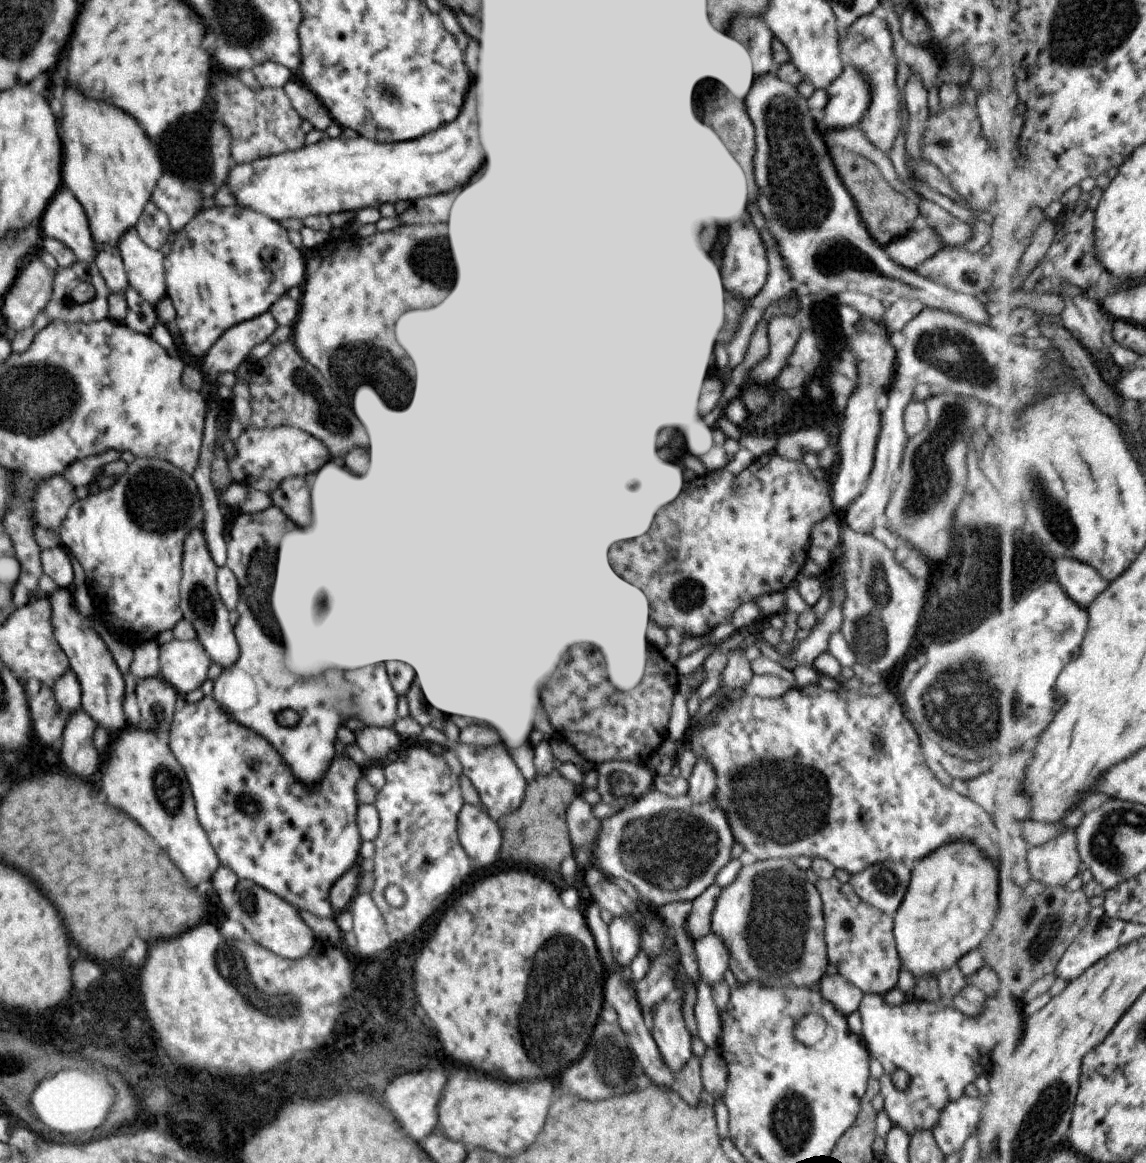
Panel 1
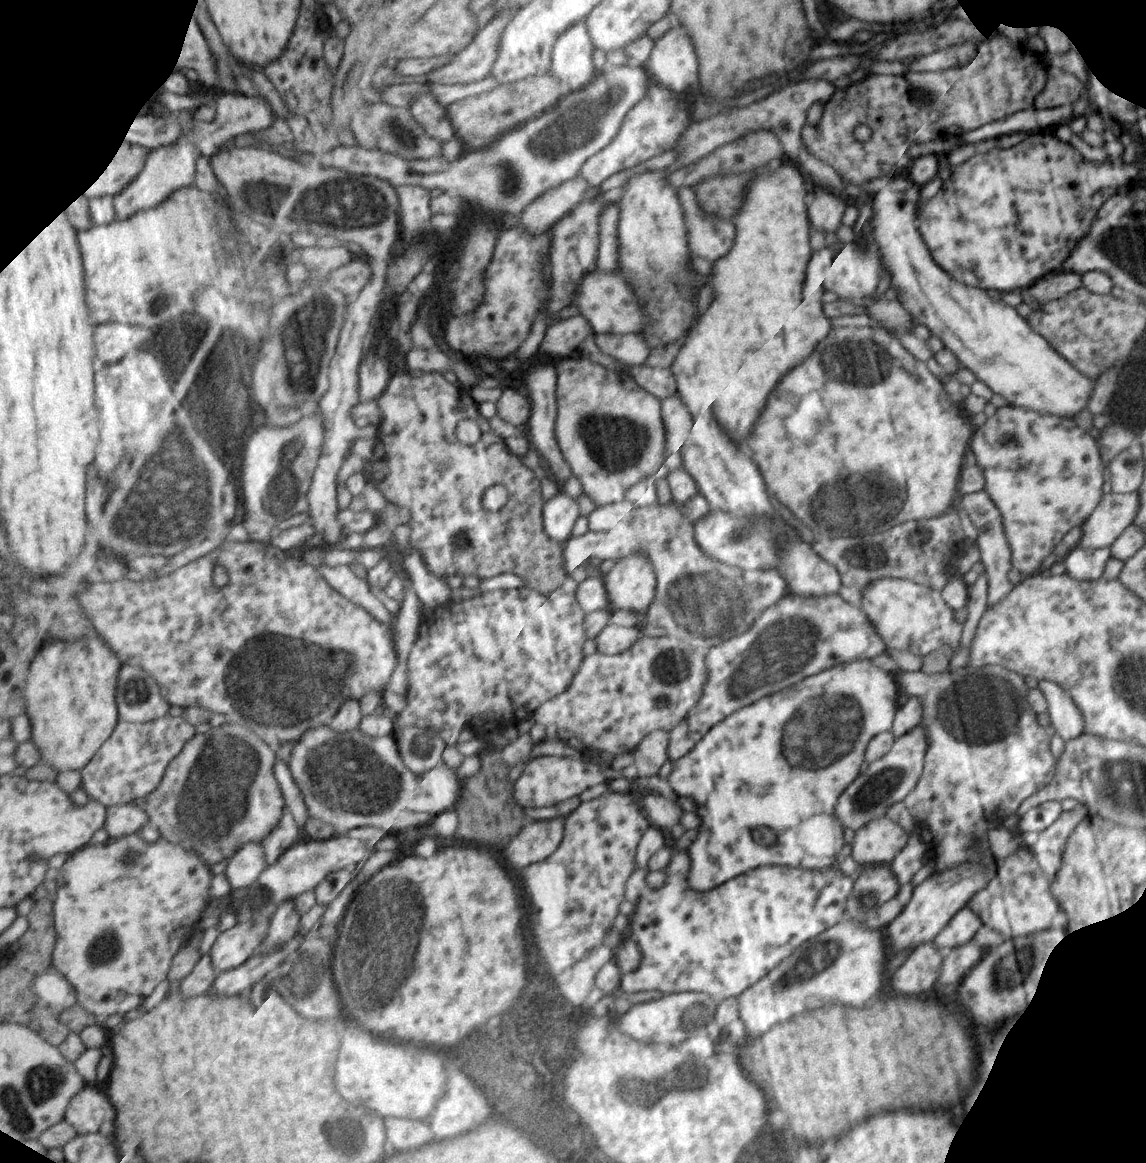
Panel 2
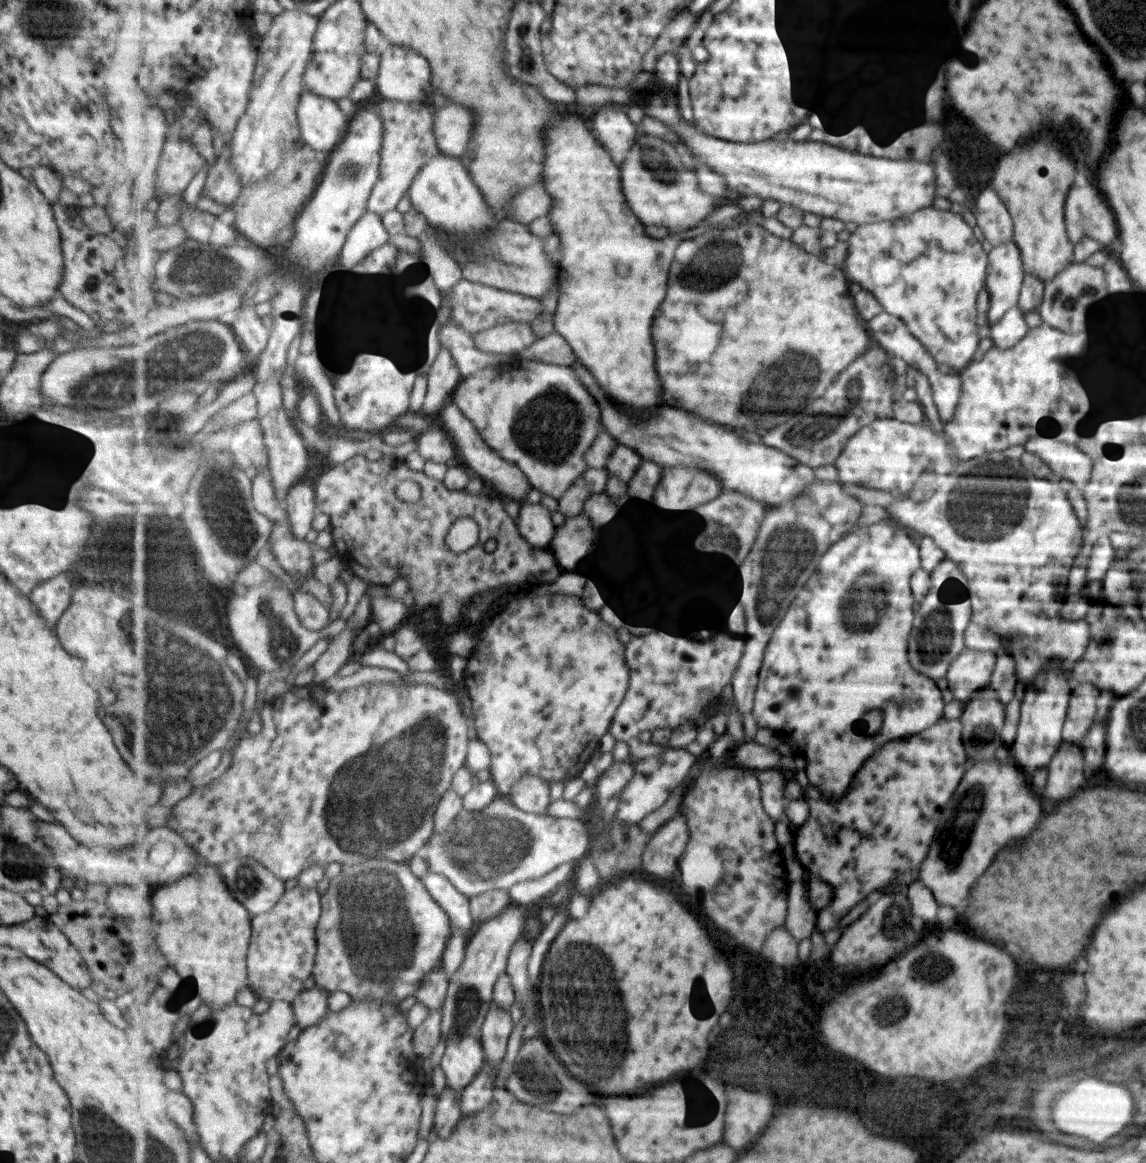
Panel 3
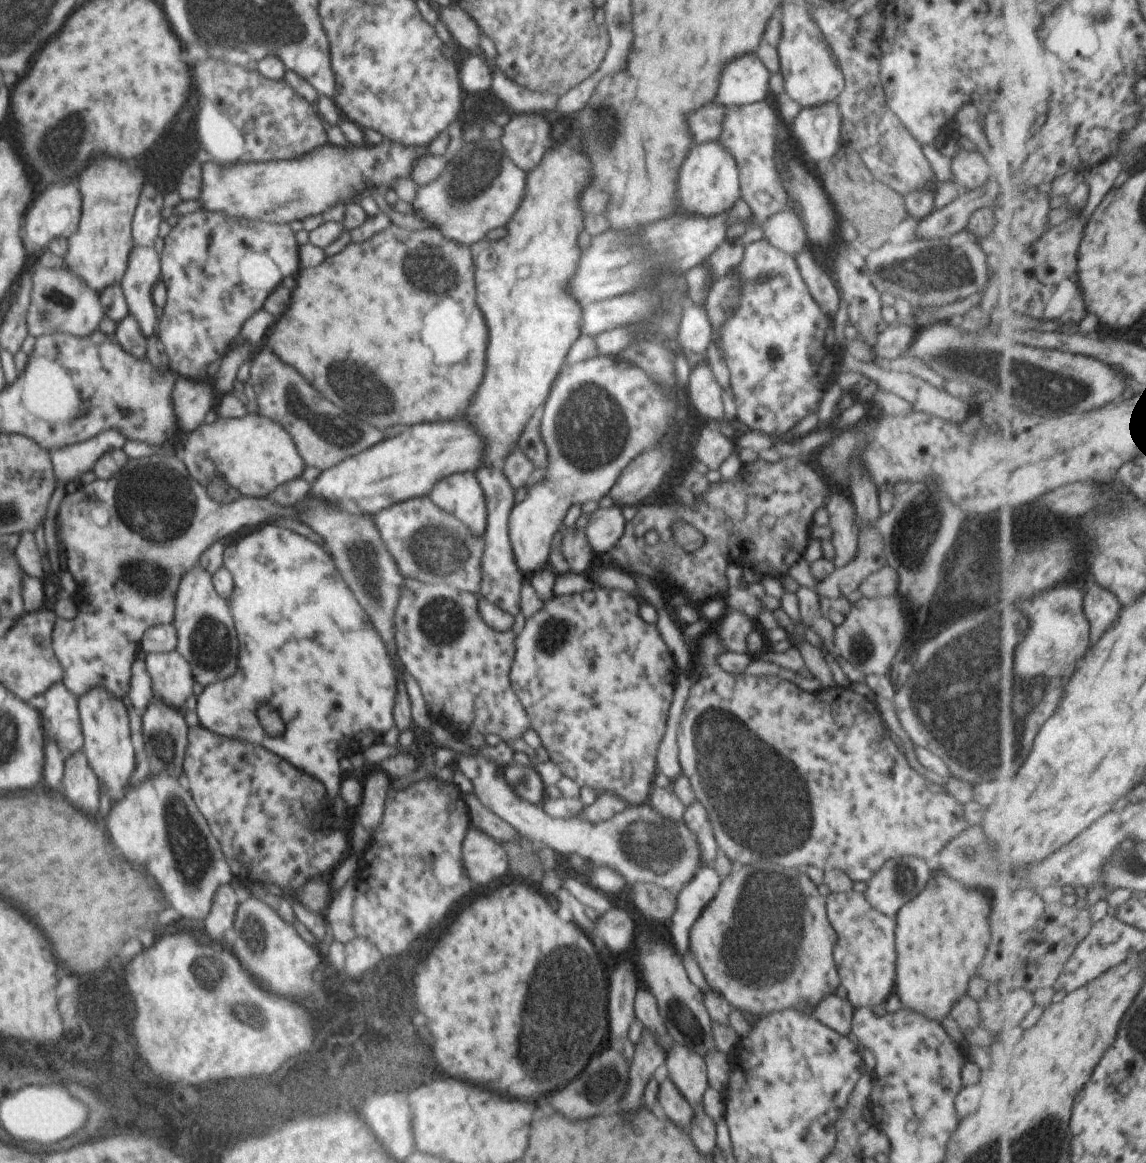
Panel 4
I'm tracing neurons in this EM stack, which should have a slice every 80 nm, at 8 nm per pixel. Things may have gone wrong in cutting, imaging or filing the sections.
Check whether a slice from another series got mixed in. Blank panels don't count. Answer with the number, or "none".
none

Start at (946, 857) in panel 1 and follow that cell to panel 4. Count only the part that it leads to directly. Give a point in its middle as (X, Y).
(939, 938)

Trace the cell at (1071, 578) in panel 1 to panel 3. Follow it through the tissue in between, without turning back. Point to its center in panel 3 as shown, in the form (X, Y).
(51, 597)

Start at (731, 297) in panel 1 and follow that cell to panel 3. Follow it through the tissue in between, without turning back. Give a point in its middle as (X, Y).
(477, 308)

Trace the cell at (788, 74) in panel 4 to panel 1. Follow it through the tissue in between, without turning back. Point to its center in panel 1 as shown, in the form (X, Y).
(795, 16)

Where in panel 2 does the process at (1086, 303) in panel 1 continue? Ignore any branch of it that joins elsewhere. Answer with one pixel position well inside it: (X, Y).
(165, 169)

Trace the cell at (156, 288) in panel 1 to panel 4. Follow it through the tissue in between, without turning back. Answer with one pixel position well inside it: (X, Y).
(142, 273)

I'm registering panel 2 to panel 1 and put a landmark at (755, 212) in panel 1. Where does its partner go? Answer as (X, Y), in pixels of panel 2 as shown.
(592, 182)

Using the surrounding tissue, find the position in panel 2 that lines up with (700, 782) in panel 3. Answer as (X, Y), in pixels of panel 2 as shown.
(591, 807)

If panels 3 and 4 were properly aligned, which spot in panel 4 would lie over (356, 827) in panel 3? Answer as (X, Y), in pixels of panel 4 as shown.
(789, 827)

